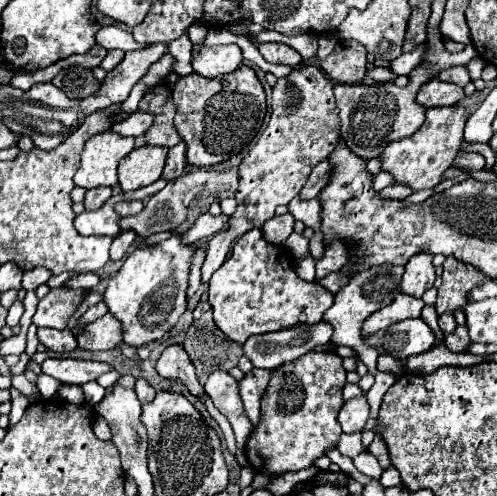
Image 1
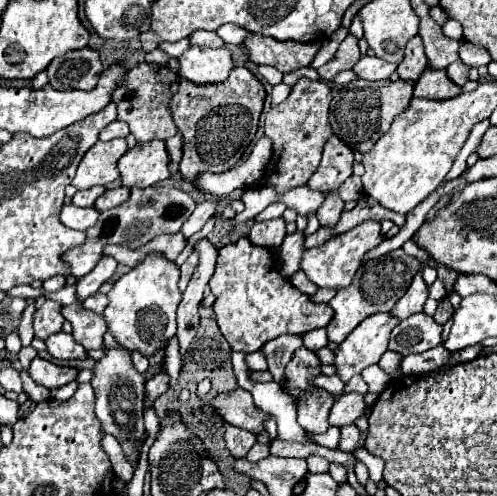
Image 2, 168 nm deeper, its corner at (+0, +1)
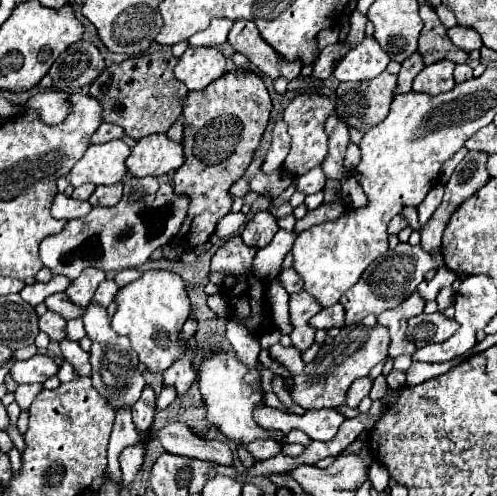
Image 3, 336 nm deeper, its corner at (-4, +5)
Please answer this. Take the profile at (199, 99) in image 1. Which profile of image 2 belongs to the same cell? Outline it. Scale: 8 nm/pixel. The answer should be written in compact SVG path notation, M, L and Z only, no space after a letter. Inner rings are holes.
M234 68L220 84L196 86L180 80L178 92L170 98L170 110L176 128L184 136L184 154L180 160L184 180L194 182L204 172L226 172L240 162L258 130L264 96L264 86L246 68Z

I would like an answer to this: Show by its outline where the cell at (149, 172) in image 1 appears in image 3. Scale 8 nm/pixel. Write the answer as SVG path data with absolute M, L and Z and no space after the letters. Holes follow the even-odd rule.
M166 134L140 138L132 148L126 166L132 176L164 176L182 166L182 144L172 142Z

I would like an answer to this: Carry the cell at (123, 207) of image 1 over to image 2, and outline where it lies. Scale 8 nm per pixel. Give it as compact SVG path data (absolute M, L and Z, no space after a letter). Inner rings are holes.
M120 186L120 188L114 188L114 190L106 190L102 196L98 196L98 200L94 202L94 208L104 212L104 210L110 210L110 208L116 208L120 206L124 200L128 200L128 194L130 190Z

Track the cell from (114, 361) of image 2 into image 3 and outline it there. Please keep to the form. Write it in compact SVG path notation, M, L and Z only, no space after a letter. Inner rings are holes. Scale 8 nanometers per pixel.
M90 304L84 312L84 328L86 328L86 336L92 340L92 350L90 350L90 364L92 364L92 382L94 388L98 390L98 394L102 398L108 400L108 404L114 410L122 410L122 408L130 408L138 402L146 382L142 372L138 370L138 358L136 352L130 348L130 342L126 336L120 336L112 330L108 314L102 306Z

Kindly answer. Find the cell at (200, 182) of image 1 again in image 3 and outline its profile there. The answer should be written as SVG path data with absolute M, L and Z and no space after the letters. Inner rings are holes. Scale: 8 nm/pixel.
M130 178L124 182L124 196L116 206L92 208L92 214L68 220L60 234L44 238L40 244L40 258L54 274L64 274L70 280L78 278L88 266L110 270L138 268L150 254L170 244L188 216L190 198L176 194L174 186L158 178Z

